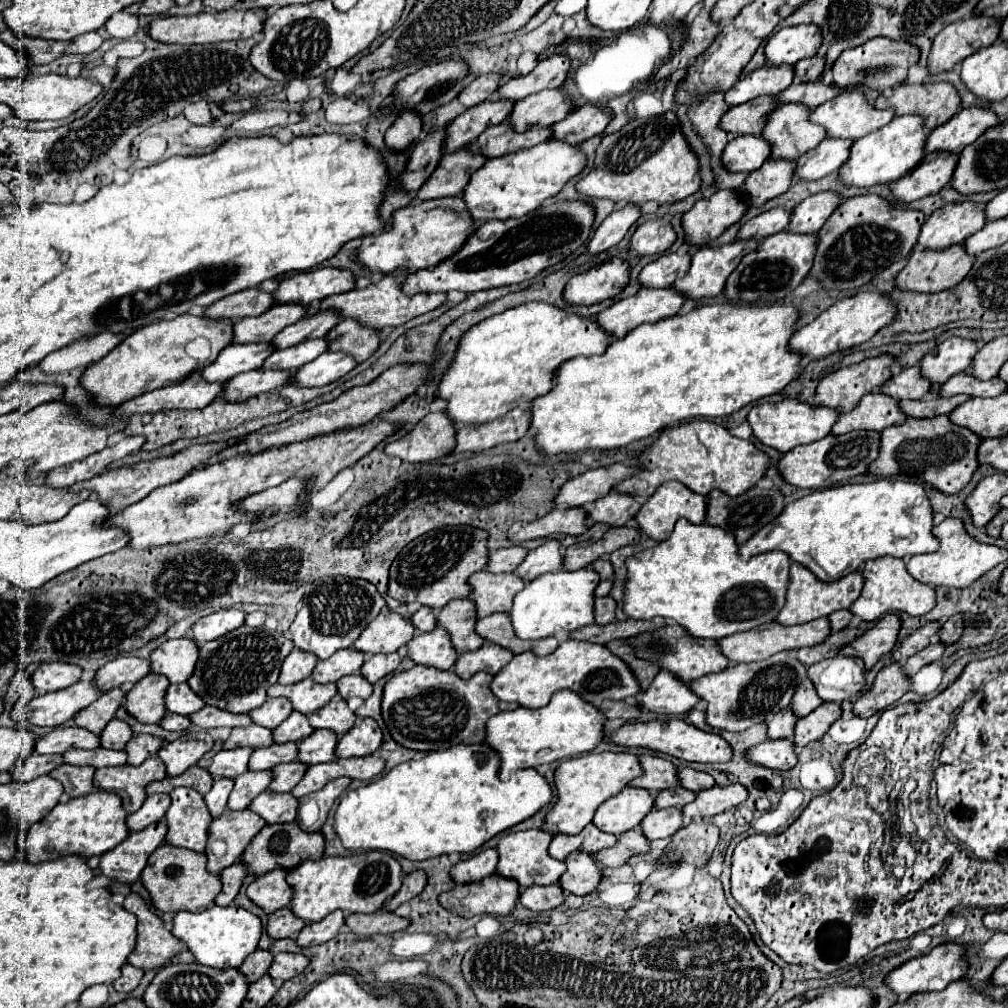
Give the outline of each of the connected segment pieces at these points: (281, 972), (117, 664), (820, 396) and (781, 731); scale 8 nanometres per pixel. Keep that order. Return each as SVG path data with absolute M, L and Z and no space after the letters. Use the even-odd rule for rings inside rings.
M277 953L269 967L269 975L275 981L287 981L297 977L307 967L307 963L309 961L301 953Z
M123 655L123 657L117 657L115 661L103 665L97 671L95 681L101 691L109 691L115 687L129 687L149 673L151 673L151 659Z
M879 355L879 357L871 357L865 359L857 365L849 365L849 367L841 367L839 371L833 371L829 375L825 375L817 387L817 395L815 395L815 403L813 405L825 405L825 407L835 407L841 413L843 411L851 411L857 407L859 399L863 399L863 395L877 391L883 381L887 381L891 377L891 365L897 363L897 359L893 355Z
M787 707L787 711L779 711L779 715L773 717L773 721L769 723L767 735L769 739L793 739L795 735L795 723L799 721L799 717L791 711L791 707Z

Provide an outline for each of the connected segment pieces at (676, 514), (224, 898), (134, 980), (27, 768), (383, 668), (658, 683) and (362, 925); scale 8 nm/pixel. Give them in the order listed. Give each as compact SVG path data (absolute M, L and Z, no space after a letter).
M667 481L639 509L637 523L651 539L663 541L671 535L679 517L691 523L703 523L707 517L707 497L691 491L679 481Z
M237 861L235 865L223 869L223 871L221 871L223 893L217 895L215 903L223 905L223 907L225 907L225 905L231 905L233 899L235 899L235 895L239 893L241 885L243 885L243 879L245 879L247 875L249 875L249 871L247 871L247 863L243 863L243 861Z
M129 963L123 965L121 969L121 977L117 981L113 981L113 987L117 991L123 991L123 993L131 993L143 979L143 969L137 969L137 967L131 967Z
M33 753L31 757L27 757L21 763L21 767L19 765L13 767L11 775L13 775L15 781L23 781L25 783L25 781L33 781L39 775L49 773L51 769L55 769L61 763L63 763L63 757L61 755L35 755Z
M387 653L387 655L371 655L363 667L361 673L367 677L367 681L375 683L379 679L383 679L385 675L393 673L401 663L401 655L399 653Z
M659 671L651 687L635 699L641 709L663 715L685 715L701 701L687 683L675 679L669 671Z
M375 911L375 913L355 913L355 915L347 915L345 925L359 937L369 937L369 935L377 935L377 933L395 933L395 931L403 931L411 925L409 919L399 917L391 911Z

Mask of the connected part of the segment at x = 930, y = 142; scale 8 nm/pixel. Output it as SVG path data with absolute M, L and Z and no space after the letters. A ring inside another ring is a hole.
M981 107L961 109L953 119L949 119L947 123L943 123L941 127L929 133L923 147L923 155L935 153L935 151L961 153L963 147L973 143L985 129L997 123L999 123L997 115L987 109L981 109Z

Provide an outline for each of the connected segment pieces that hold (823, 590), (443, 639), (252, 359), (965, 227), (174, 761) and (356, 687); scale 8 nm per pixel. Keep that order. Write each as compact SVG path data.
M793 563L791 565L791 583L787 589L787 603L781 609L781 613L777 615L777 621L783 625L799 625L799 623L819 619L819 617L829 617L833 611L849 609L855 603L855 599L859 597L861 589L863 589L861 571L853 571L851 575L845 575L843 579L827 583L827 581L815 579L815 575L811 575L811 571L807 571L807 567L803 567L801 563Z
M443 627L415 635L407 643L407 655L419 665L437 669L451 669L459 657L459 653L451 647L451 639L447 639L447 631L443 631Z
M269 343L229 345L219 353L219 357L213 363L205 365L199 373L203 379L211 383L225 383L239 373L259 369L271 353L273 347Z
M971 201L949 203L937 209L921 227L919 245L931 251L943 251L947 247L963 243L969 235L985 225L985 215Z
M181 737L171 743L165 743L157 755L163 759L167 767L167 775L175 777L187 771L189 767L193 767L207 751L211 751L211 747L213 741L197 741L197 739Z
M349 675L349 677L343 677L337 681L337 689L339 689L339 695L343 699L349 699L349 697L363 697L367 699L371 693L373 693L373 685L367 683L363 679L363 675Z

